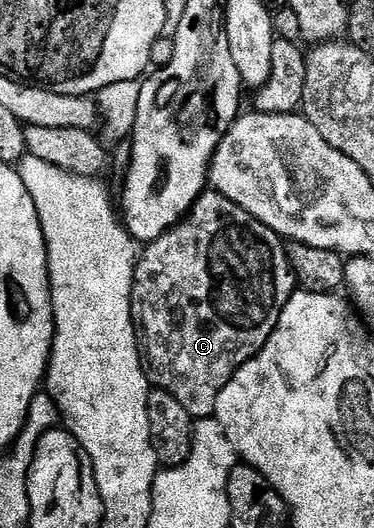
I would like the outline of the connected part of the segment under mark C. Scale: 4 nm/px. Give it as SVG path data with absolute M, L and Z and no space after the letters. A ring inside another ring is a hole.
M206 190L197 198L194 206L180 223L170 230L166 230L166 234L162 234L162 238L151 241L145 248L148 249L145 252L143 249L136 261L136 273L132 287L132 318L136 322L142 359L146 365L149 381L155 387L174 394L174 398L178 398L178 402L182 402L182 406L186 406L186 410L196 420L215 417L218 394L222 394L222 390L226 390L226 386L234 378L238 369L250 358L257 356L262 350L262 346L266 346L270 334L274 334L274 330L278 326L278 318L282 314L286 302L290 302L293 292L297 291L298 281L288 261L285 241L274 230L270 230L270 226L266 226L262 222L258 222L258 218L246 214L246 210L242 210L242 206L230 202L230 198L226 198L221 192Z

